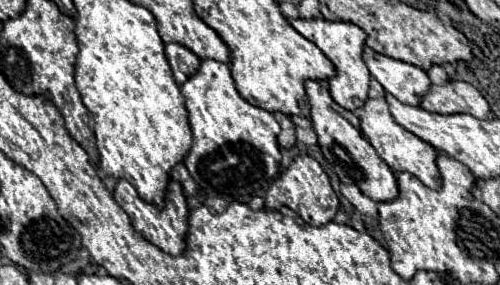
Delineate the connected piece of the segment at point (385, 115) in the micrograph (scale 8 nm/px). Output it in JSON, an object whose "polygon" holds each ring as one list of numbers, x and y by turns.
{"polygon":[[383,96,381,98,371,98,371,100,365,102,363,118,361,118,361,132,371,142,371,146,377,150,377,154,389,164,391,170,409,172,409,174,417,176,427,188,433,188,433,190,441,188,441,174,439,174,439,168,437,168,439,150,435,150,431,144,417,138,413,132,399,126,393,120,393,116,389,112,389,106,387,106,387,100]]}

